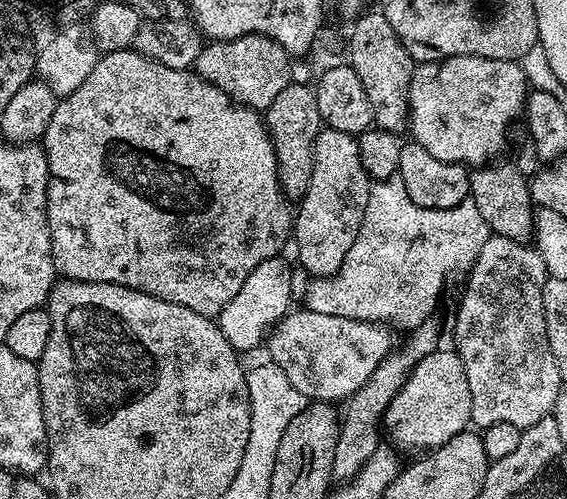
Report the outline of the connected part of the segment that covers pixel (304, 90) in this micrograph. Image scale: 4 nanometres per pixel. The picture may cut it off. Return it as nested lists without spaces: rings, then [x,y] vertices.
[[[290,85],[273,100],[265,112],[267,131],[271,133],[273,148],[277,156],[279,183],[288,199],[302,199],[313,176],[313,152],[321,129],[315,91],[310,85]]]

